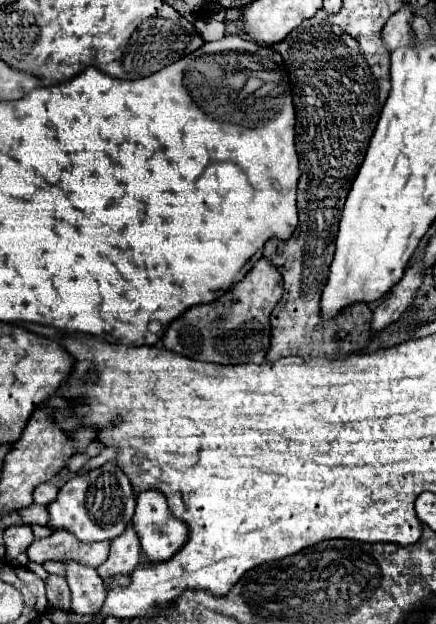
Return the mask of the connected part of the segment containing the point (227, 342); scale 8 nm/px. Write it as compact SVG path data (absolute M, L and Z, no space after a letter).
M265 258L257 260L251 272L227 294L211 304L189 308L165 332L163 346L171 352L215 364L263 364L269 350L269 316L283 294L283 278Z

